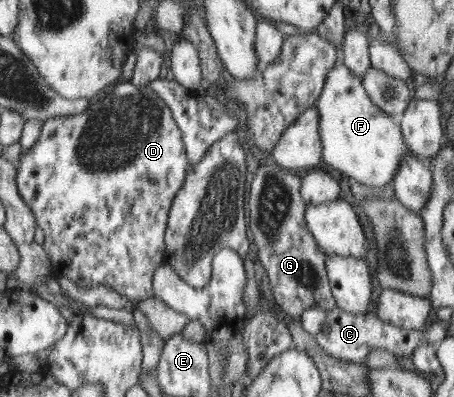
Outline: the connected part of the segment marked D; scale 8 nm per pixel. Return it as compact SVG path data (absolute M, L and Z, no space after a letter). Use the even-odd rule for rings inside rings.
M124 83L124 88L132 88L132 92L124 94L122 88L118 92L116 89L116 120L120 120L116 124L116 134L114 134L114 92L110 89L106 90L97 98L91 100L88 108L77 116L62 116L46 120L42 125L42 132L39 140L32 146L28 153L22 155L18 163L16 183L18 191L24 200L24 203L33 210L34 218L36 218L38 226L44 230L45 241L43 243L49 260L51 261L51 277L58 278L64 276L76 283L76 286L84 289L90 289L98 283L104 283L112 289L116 289L118 293L132 299L132 301L140 302L148 298L152 298L154 294L153 278L156 276L157 270L162 263L167 260L167 247L165 243L165 232L167 223L169 222L169 210L173 206L173 199L181 191L182 186L186 182L186 158L187 151L185 144L182 144L183 132L178 130L177 122L173 118L170 107L161 99L154 90L148 86L141 86L134 90L134 86L128 86Z

